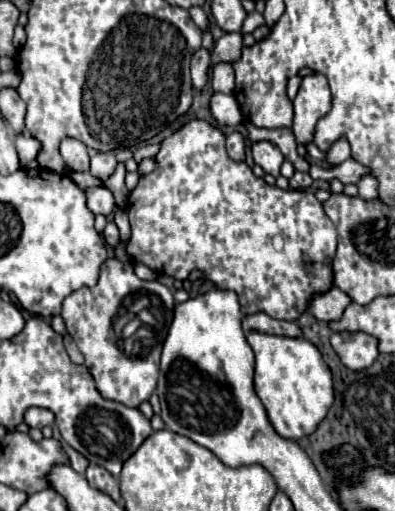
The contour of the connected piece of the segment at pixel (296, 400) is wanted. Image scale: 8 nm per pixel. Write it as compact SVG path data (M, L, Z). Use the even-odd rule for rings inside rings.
M259 331L247 333L247 341L255 353L253 387L275 431L287 439L301 439L315 433L335 401L331 369L319 349L303 337L277 337Z

